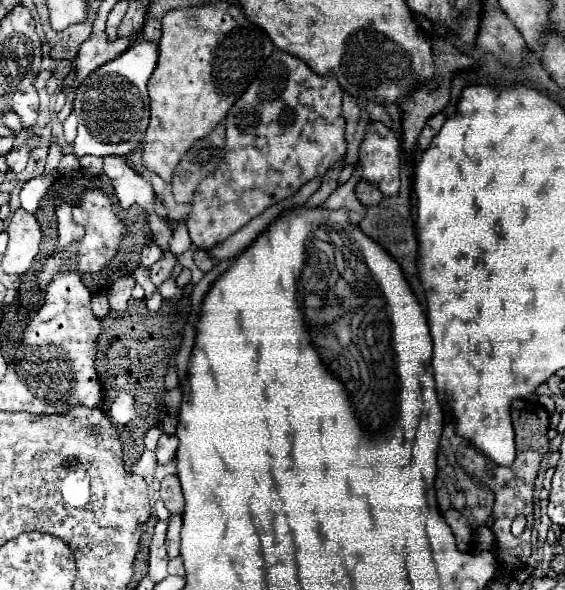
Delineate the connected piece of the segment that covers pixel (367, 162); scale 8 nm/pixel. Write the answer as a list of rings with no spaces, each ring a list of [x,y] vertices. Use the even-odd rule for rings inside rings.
[[[372,121],[366,127],[366,137],[360,143],[362,181],[376,183],[382,195],[396,195],[400,189],[400,141],[396,131],[384,123]]]

